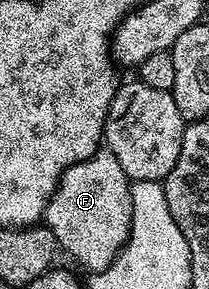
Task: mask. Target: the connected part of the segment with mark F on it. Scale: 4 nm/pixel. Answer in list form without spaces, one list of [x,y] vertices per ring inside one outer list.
[[[100,147],[88,159],[66,169],[58,190],[48,203],[44,224],[56,235],[58,249],[71,253],[89,271],[108,268],[119,249],[130,239],[132,195],[130,176],[120,167],[116,155]]]

